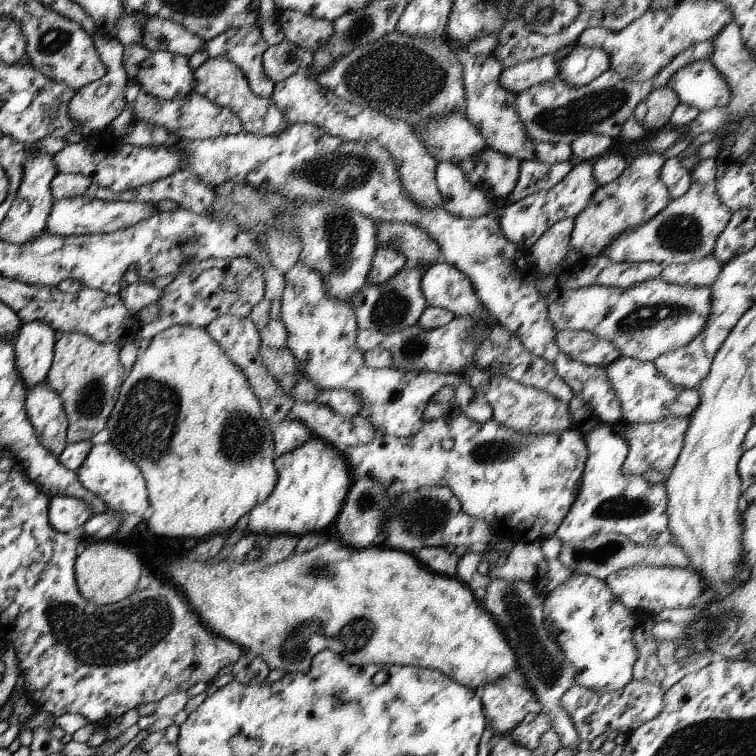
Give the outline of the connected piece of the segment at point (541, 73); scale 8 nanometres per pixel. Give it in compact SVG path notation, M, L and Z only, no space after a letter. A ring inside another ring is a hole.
M552 55L541 56L502 69L498 84L502 88L519 95L531 86L548 83L559 76L559 63Z

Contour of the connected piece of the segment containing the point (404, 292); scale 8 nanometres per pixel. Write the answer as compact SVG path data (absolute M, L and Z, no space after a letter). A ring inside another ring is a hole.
M406 264L398 274L379 285L373 285L367 280L350 302L359 330L372 329L389 335L391 332L400 332L406 327L416 325L427 307L421 289L421 278L425 269L420 265Z

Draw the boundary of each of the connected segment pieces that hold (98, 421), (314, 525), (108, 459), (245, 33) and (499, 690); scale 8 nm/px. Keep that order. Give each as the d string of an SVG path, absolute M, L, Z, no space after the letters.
M80 333L59 336L53 348L53 361L45 382L62 401L69 427L67 444L90 441L107 426L117 401L125 370L119 361L122 342L99 343Z
M312 436L301 447L277 457L274 466L277 472L276 486L262 504L256 505L249 512L246 532L271 537L274 535L294 535L298 538L310 533L325 532L326 528L335 522L354 480L344 455L330 443Z
M110 442L92 445L88 456L76 472L80 484L100 497L112 511L125 513L139 522L150 506L147 482L138 465Z
M240 27L226 29L207 42L210 57L224 57L239 66L252 92L259 97L270 99L276 83L264 72L263 54L269 44L264 40L261 28Z
M507 676L481 688L479 693L488 724L494 735L506 735L506 732L515 729L526 718L526 714L530 712L540 714L543 710L536 695L526 684L514 684Z

